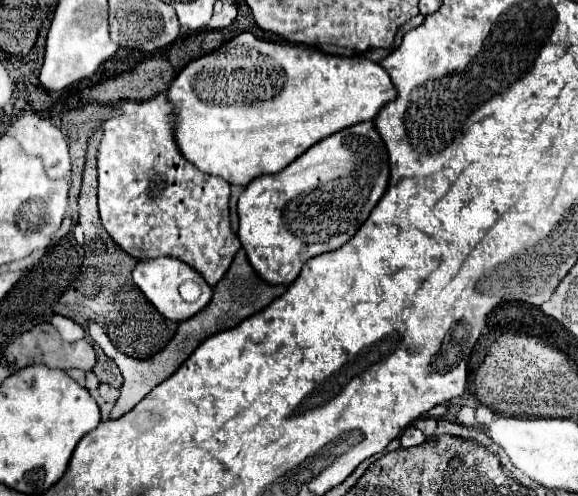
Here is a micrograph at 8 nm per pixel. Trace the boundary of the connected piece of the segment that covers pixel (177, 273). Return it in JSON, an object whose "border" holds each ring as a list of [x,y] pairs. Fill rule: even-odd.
{"border":[[[157,257],[157,259],[147,259],[147,263],[137,263],[133,269],[133,281],[135,285],[145,293],[145,297],[157,307],[157,311],[167,317],[167,319],[175,319],[175,321],[185,321],[189,317],[193,317],[195,313],[199,313],[209,301],[211,301],[211,287],[207,285],[207,281],[203,281],[203,277],[199,273],[195,273],[195,269],[187,267],[187,263],[175,259],[175,257]],[[183,281],[195,281],[201,287],[201,297],[193,303],[185,303],[179,295],[179,285]]]}

